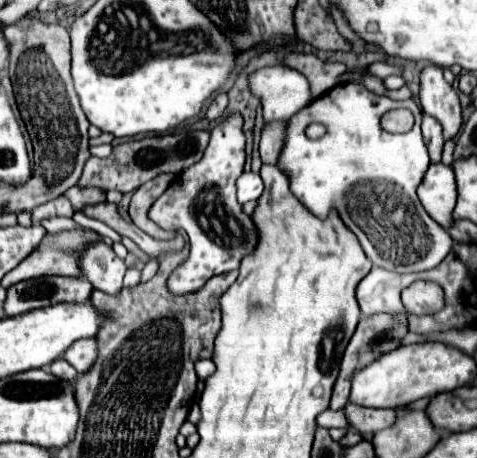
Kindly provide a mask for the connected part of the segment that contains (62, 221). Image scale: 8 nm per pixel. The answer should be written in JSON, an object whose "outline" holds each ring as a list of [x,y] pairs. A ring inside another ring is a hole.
{"outline":[[[54,216],[54,218],[48,218],[48,220],[42,220],[42,226],[48,232],[62,232],[62,230],[78,228],[78,224],[72,218],[64,218],[64,216]]]}

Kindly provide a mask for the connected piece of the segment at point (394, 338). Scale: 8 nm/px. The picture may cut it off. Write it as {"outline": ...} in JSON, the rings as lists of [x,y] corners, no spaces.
{"outline":[[[380,312],[380,314],[374,314],[374,316],[362,316],[360,318],[356,332],[354,332],[352,340],[346,346],[346,352],[344,352],[344,358],[342,358],[340,376],[338,376],[336,384],[334,384],[332,402],[330,402],[332,410],[342,410],[348,404],[350,384],[352,384],[352,378],[354,378],[356,372],[360,372],[362,368],[366,368],[368,364],[378,360],[378,356],[388,354],[388,352],[392,352],[394,348],[400,346],[400,340],[408,334],[408,326],[406,324],[408,324],[408,320],[406,320],[404,312],[400,312],[400,314],[384,314],[384,312]]]}

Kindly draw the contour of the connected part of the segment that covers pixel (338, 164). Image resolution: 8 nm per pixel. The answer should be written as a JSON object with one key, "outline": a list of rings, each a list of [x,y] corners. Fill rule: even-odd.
{"outline":[[[342,84],[338,88],[342,88],[342,92],[322,94],[320,98],[310,102],[306,108],[302,108],[302,112],[292,116],[288,124],[288,136],[286,136],[286,144],[280,154],[278,166],[290,176],[292,194],[306,208],[310,208],[310,212],[314,212],[318,218],[326,218],[330,208],[336,208],[344,224],[354,234],[358,234],[358,240],[374,266],[396,270],[396,272],[422,272],[422,270],[436,268],[452,250],[452,238],[442,226],[438,226],[428,216],[428,212],[422,208],[416,196],[416,188],[420,186],[430,166],[430,158],[428,158],[426,146],[422,142],[422,134],[420,134],[422,110],[414,104],[414,100],[396,102],[386,96],[368,92],[364,86]],[[394,108],[408,108],[414,114],[416,122],[410,132],[390,134],[382,130],[380,126],[382,114]],[[312,122],[318,122],[326,128],[326,134],[322,138],[310,140],[304,134],[306,126],[310,126]]]}

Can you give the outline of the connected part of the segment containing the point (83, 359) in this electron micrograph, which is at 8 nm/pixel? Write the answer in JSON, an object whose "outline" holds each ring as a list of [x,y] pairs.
{"outline":[[[82,338],[82,340],[76,340],[64,352],[64,360],[70,362],[82,374],[82,372],[86,372],[86,368],[90,368],[90,364],[94,364],[94,352],[96,352],[96,340]]]}

